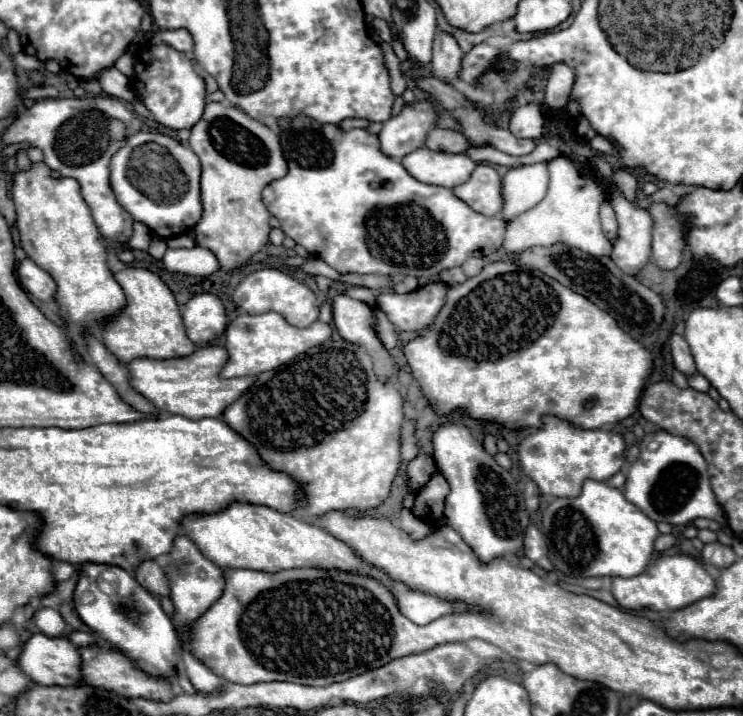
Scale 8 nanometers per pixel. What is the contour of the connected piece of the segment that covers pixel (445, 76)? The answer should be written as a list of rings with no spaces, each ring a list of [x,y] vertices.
[[[439,31],[433,43],[433,75],[443,83],[451,83],[453,79],[457,79],[457,71],[461,71],[461,59],[463,51],[459,49],[457,41],[451,35]]]

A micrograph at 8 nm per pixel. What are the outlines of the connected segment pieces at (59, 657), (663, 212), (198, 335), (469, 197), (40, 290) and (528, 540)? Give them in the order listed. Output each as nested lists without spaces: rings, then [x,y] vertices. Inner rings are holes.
[[[43,633],[31,635],[17,659],[17,667],[37,685],[77,685],[81,681],[81,659],[77,647],[67,637],[47,637]]]
[[[655,203],[649,207],[649,213],[655,221],[653,229],[653,263],[659,269],[671,271],[685,257],[685,241],[683,241],[683,221],[675,213],[675,209]]]
[[[213,293],[193,295],[181,307],[181,315],[187,329],[187,337],[197,345],[215,341],[227,327],[225,307],[221,299]]]
[[[479,163],[475,167],[475,173],[471,173],[469,181],[465,181],[463,185],[457,185],[453,193],[481,215],[495,217],[501,213],[501,207],[503,207],[501,177],[487,163]]]
[[[25,259],[17,267],[19,281],[23,289],[33,295],[39,301],[53,301],[53,291],[57,291],[57,285],[53,283],[53,277],[47,271],[41,271],[31,259]]]
[[[529,525],[527,527],[527,533],[525,533],[525,557],[529,557],[531,561],[535,561],[545,571],[551,571],[553,569],[553,565],[547,559],[545,535],[535,525]]]

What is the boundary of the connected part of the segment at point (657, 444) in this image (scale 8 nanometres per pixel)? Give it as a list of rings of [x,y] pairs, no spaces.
[[[657,431],[645,435],[639,449],[641,455],[629,467],[623,487],[623,495],[625,499],[629,499],[629,503],[641,507],[641,511],[645,511],[645,515],[649,515],[649,519],[653,519],[655,523],[665,521],[679,527],[689,525],[697,517],[707,517],[721,525],[725,523],[721,505],[717,503],[709,485],[707,463],[691,441],[671,435],[667,431]]]

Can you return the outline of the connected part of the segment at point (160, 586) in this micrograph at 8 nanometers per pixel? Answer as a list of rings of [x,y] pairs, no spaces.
[[[143,561],[135,569],[135,579],[149,593],[153,593],[157,597],[169,597],[169,577],[155,561]]]

